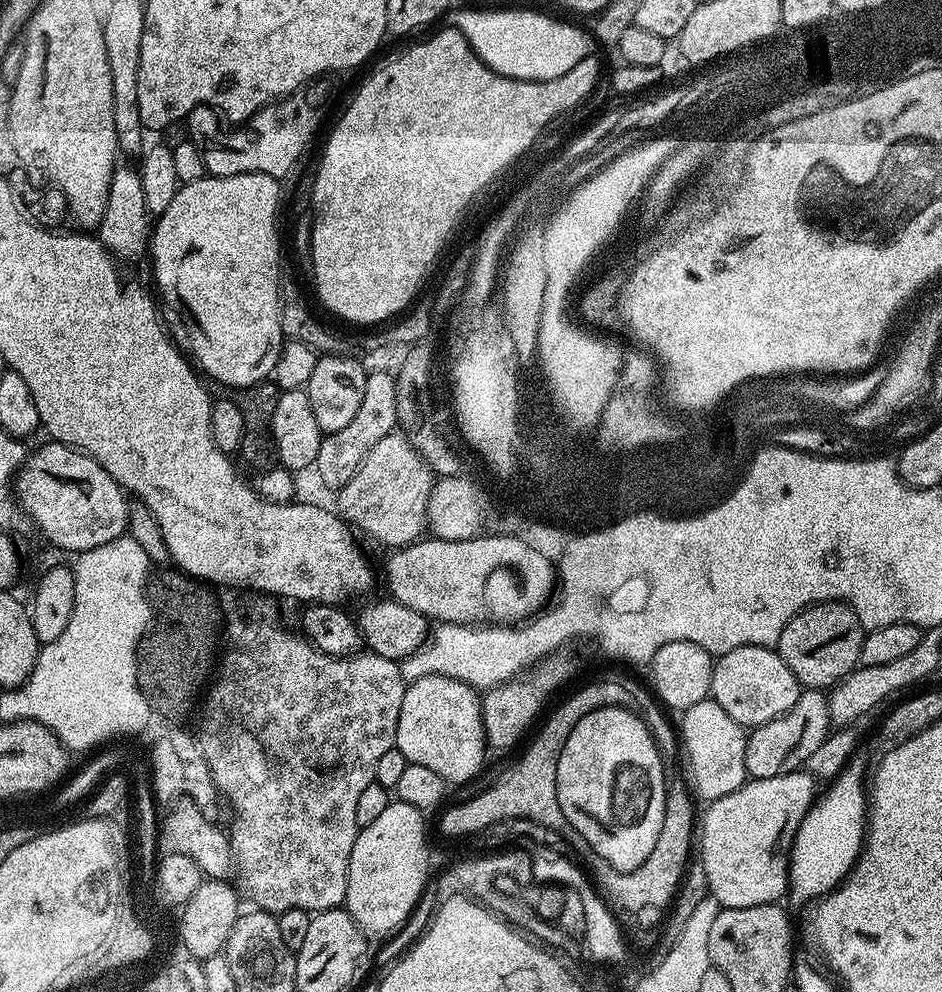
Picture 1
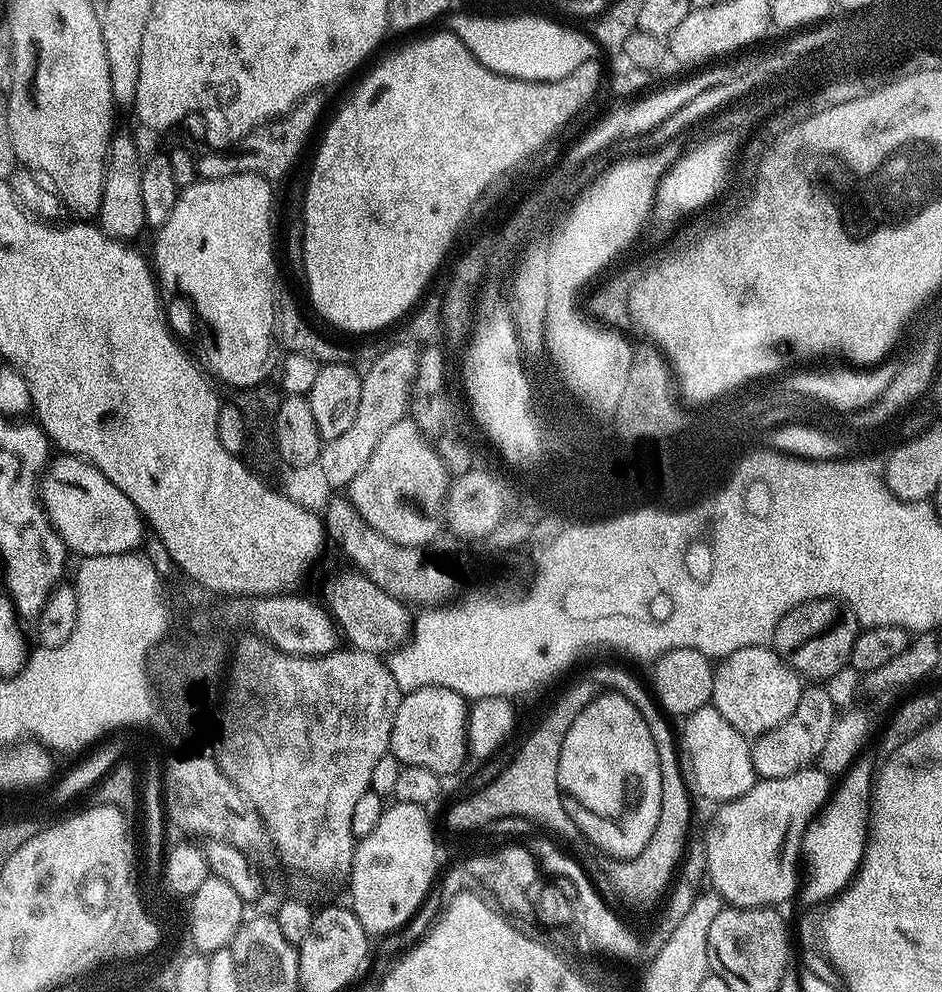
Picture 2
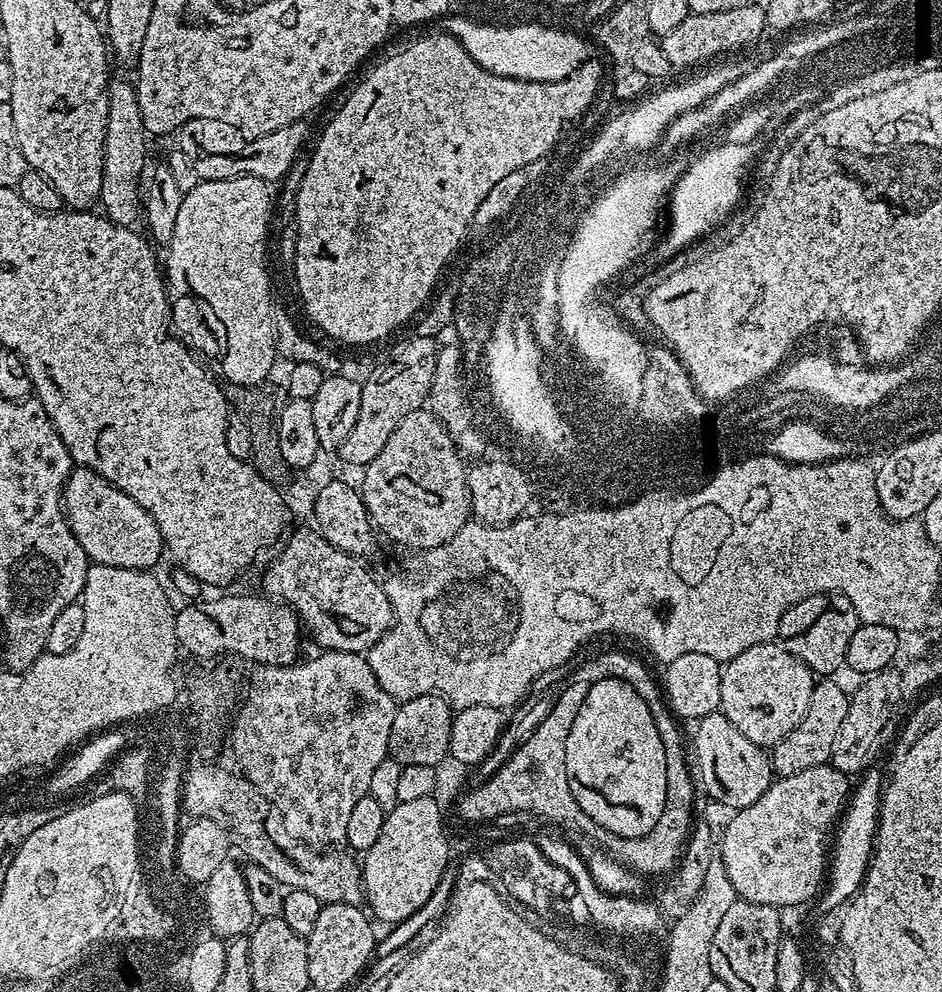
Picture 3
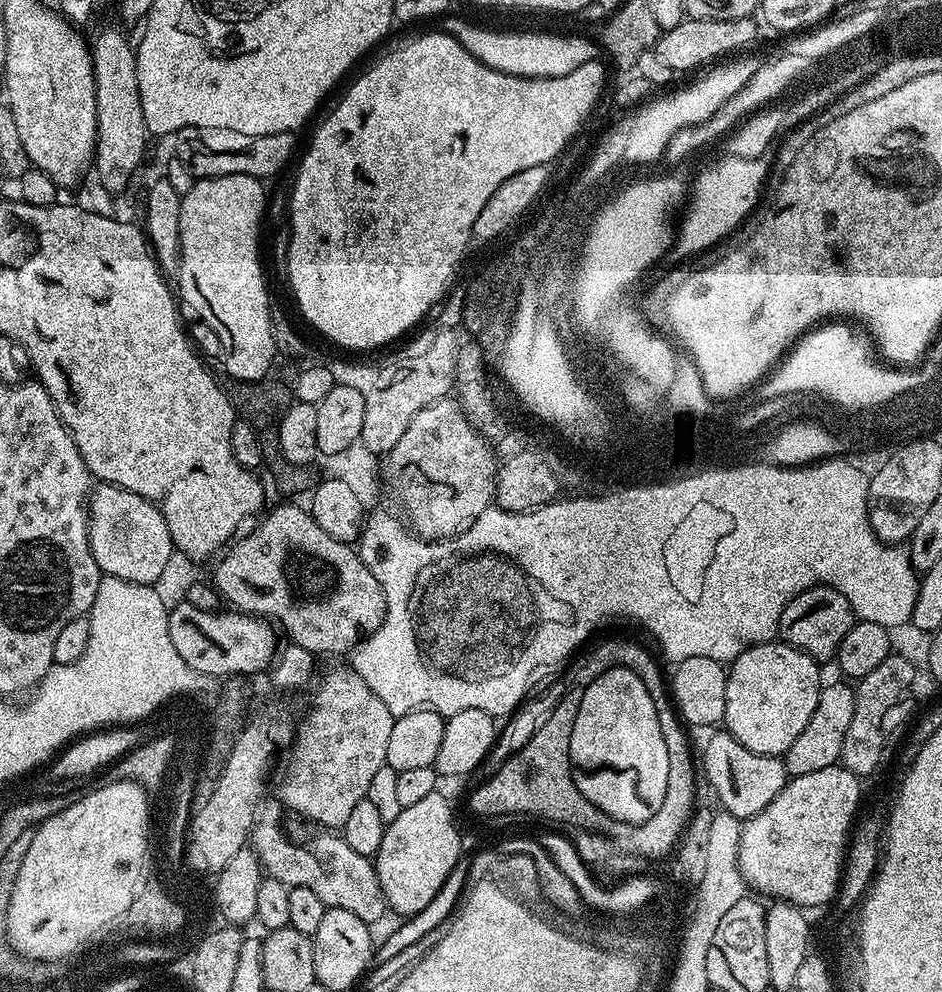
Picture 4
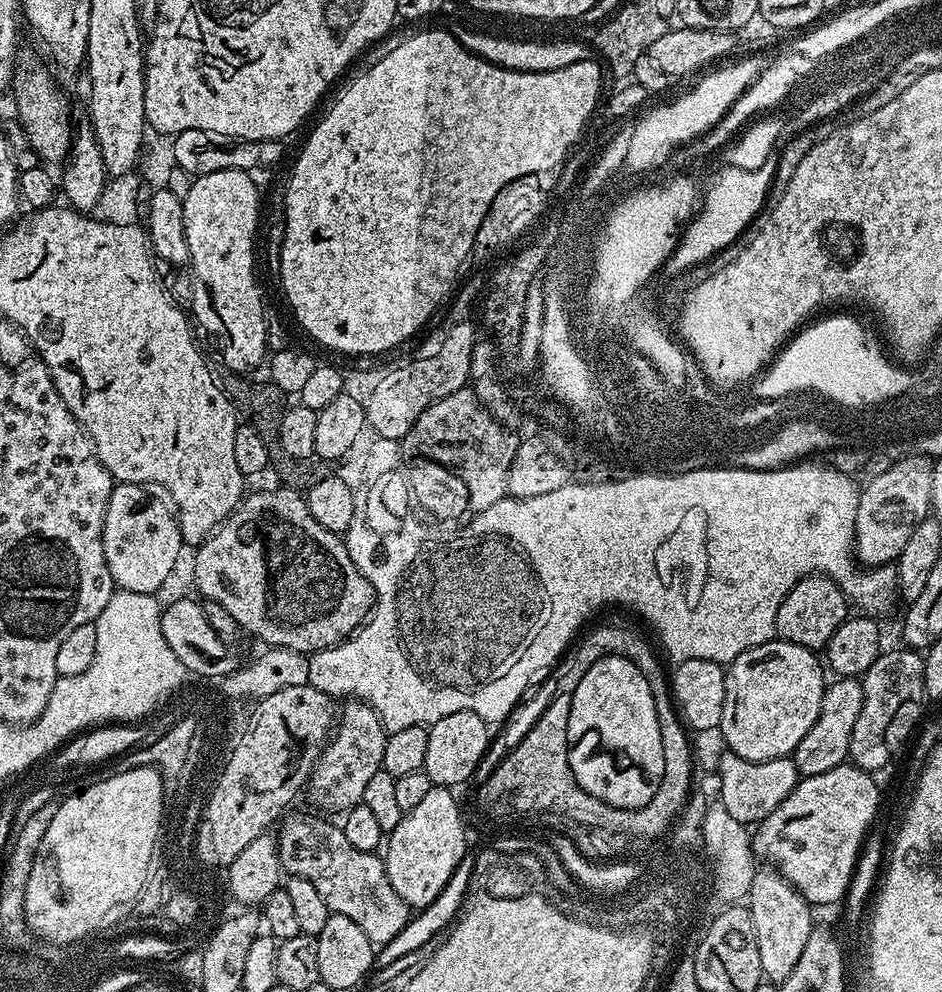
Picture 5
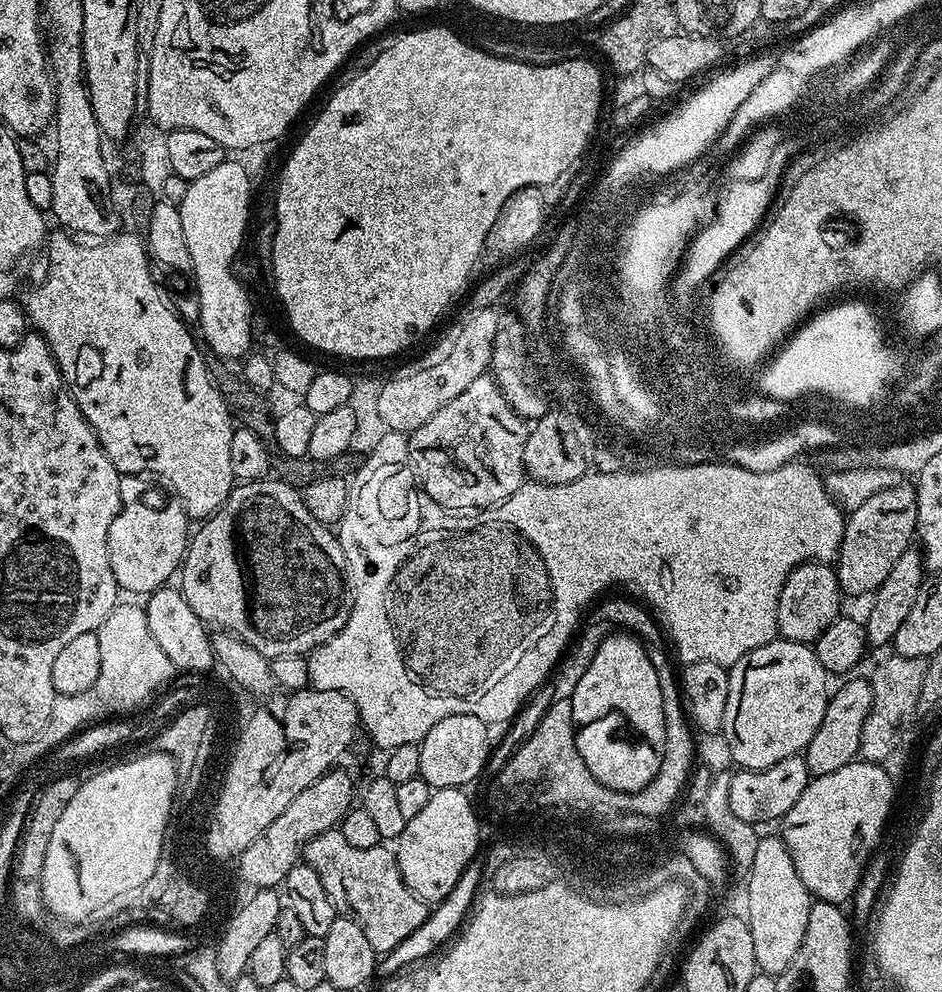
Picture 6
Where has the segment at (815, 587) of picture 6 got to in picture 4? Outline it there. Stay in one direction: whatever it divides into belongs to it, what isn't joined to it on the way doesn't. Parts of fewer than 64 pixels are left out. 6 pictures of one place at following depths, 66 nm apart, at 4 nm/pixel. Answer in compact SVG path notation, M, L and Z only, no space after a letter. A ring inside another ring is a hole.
M820 584L817 588L807 588L786 606L780 619L778 636L783 643L802 650L817 662L831 661L835 657L842 638L846 638L846 634L855 623L857 618L852 613L850 602L846 602L846 598L838 594L838 590Z

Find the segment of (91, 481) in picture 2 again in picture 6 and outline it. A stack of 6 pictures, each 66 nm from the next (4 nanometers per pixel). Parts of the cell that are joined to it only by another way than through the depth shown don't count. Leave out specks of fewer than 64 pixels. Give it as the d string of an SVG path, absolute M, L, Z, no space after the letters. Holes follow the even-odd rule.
M144 476L120 477L120 509L108 531L108 553L110 554L110 566L114 570L114 578L121 589L128 592L144 592L151 594L157 588L165 587L168 580L177 575L181 567L184 554L190 539L190 517L184 511L184 504L169 494L159 483L153 482Z

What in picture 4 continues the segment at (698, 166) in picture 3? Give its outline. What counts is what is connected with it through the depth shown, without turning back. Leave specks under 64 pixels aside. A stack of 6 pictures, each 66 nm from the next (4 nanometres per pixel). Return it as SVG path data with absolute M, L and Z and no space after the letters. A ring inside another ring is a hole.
M728 154L708 167L694 184L695 200L689 204L686 218L664 256L665 263L670 266L681 265L713 248L736 231L758 205L769 173L770 164L765 157L746 158Z

